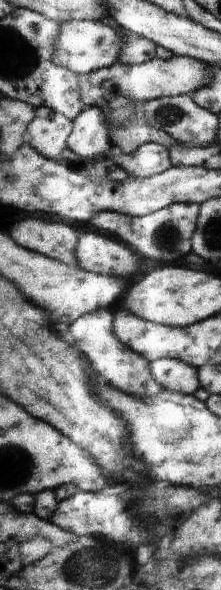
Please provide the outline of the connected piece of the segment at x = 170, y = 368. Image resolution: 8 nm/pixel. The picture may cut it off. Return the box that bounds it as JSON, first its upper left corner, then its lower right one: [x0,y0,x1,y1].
[151,358,203,395]

